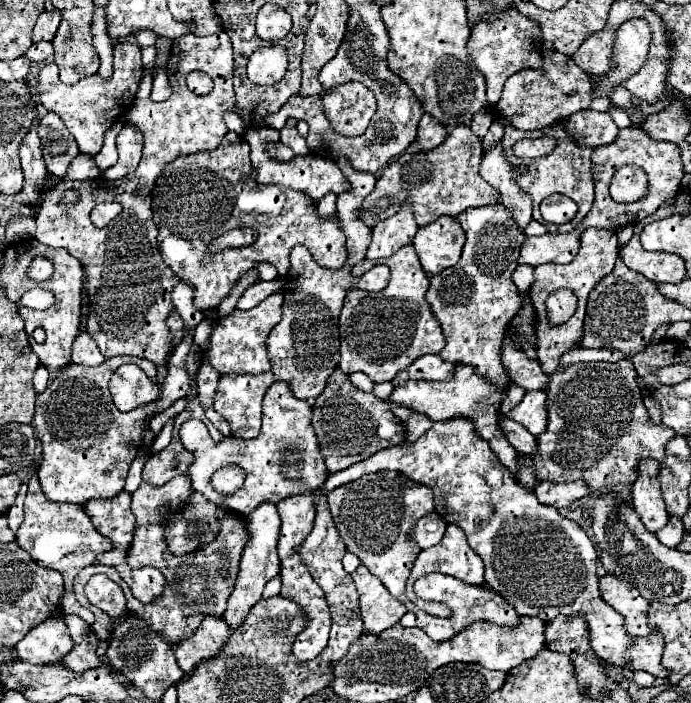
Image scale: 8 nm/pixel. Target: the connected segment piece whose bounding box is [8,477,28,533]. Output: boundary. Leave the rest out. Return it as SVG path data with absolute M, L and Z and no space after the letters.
M28 477L24 479L20 493L16 495L16 503L8 509L8 519L10 519L10 529L12 529L12 533L18 531L20 523L22 523L22 519L24 519L24 509L22 509L22 507L24 507L24 497L26 497L26 483L28 483Z

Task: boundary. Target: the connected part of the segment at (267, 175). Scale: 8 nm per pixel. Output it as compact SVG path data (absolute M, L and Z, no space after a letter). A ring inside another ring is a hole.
M264 127L264 129L248 129L244 133L244 139L248 141L252 153L252 167L256 167L258 171L258 177L256 181L262 183L262 185L282 185L282 187L288 187L288 189L296 189L304 195L308 195L314 203L318 203L324 195L328 193L344 193L344 191L350 191L350 183L348 179L342 175L342 171L338 169L338 165L332 161L332 159L324 159L324 157L318 157L318 155L296 155L292 161L288 163L280 163L280 161L274 161L266 155L264 151L264 141L278 141L278 131L276 129L270 129L270 127Z

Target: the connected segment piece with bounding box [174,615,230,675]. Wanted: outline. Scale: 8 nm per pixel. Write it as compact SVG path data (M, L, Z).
M208 615L208 619L204 619L204 623L200 623L200 627L184 643L176 643L174 653L180 669L188 675L200 659L216 655L222 641L228 641L228 637L230 627L224 623L224 619Z

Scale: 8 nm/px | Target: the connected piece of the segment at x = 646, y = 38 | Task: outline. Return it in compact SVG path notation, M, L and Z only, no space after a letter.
M630 19L630 21L622 23L616 29L616 37L612 43L612 69L606 71L600 81L592 83L592 95L594 97L610 97L614 87L618 87L622 81L626 81L636 71L640 71L640 67L644 65L646 55L648 55L648 45L650 45L650 27L648 27L646 19Z

